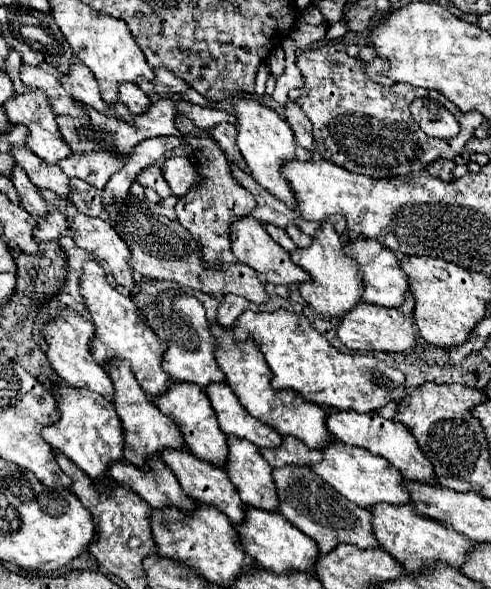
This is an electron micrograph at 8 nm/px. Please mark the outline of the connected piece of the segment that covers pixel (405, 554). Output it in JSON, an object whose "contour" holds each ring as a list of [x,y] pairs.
{"contour":[[[373,505],[371,509],[371,523],[373,523],[373,535],[379,541],[379,545],[395,557],[407,573],[419,573],[427,565],[429,569],[435,567],[437,561],[447,563],[451,567],[459,567],[465,563],[465,553],[471,547],[473,541],[469,541],[465,535],[457,533],[453,527],[423,517],[417,513],[413,505]]]}

